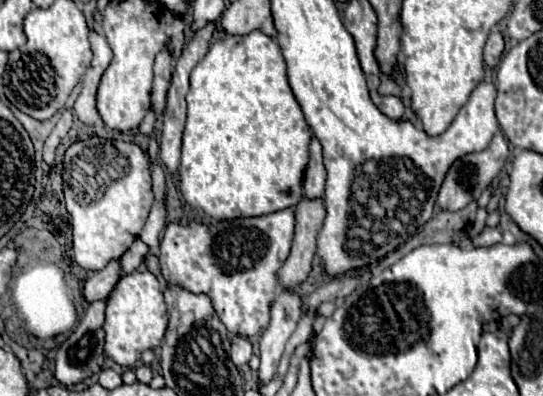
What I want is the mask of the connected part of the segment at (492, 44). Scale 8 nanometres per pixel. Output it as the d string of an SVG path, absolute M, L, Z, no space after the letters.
M494 29L490 33L490 37L488 37L488 41L486 41L486 47L484 47L484 61L490 67L494 67L500 61L502 51L504 51L504 37L502 37L502 33L498 29Z

